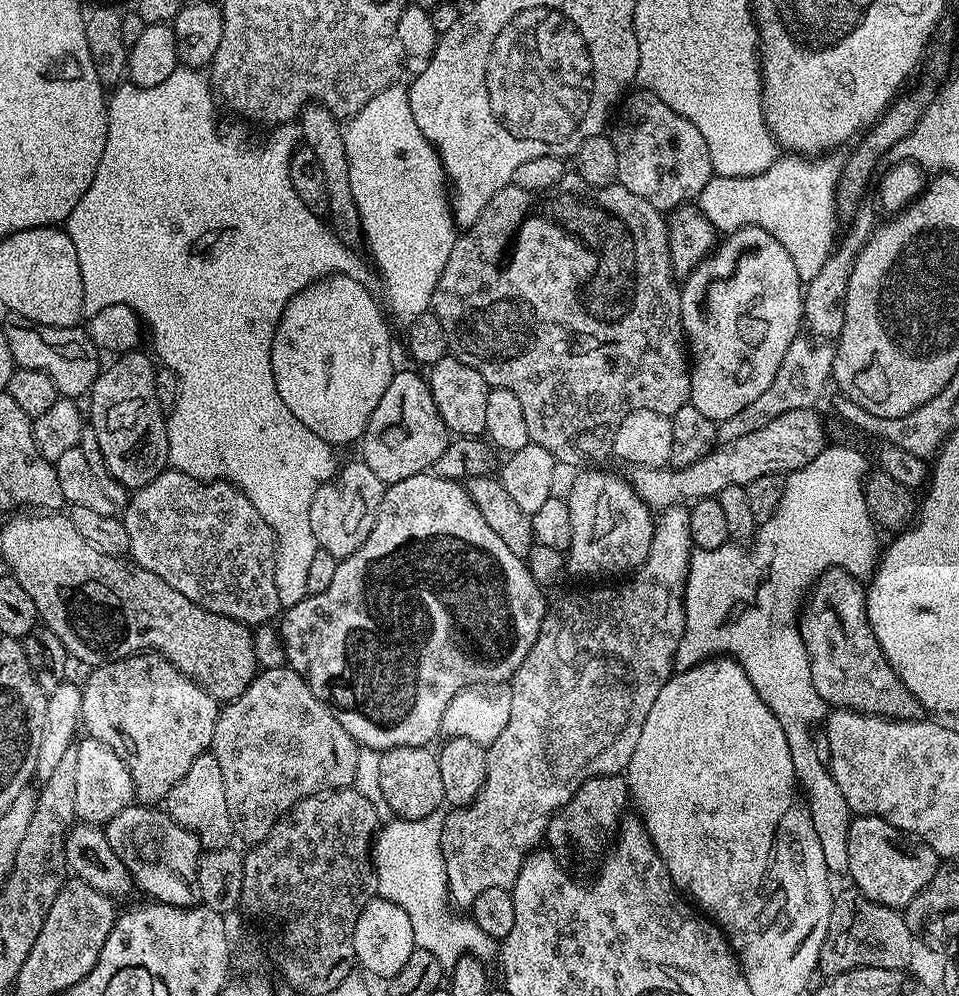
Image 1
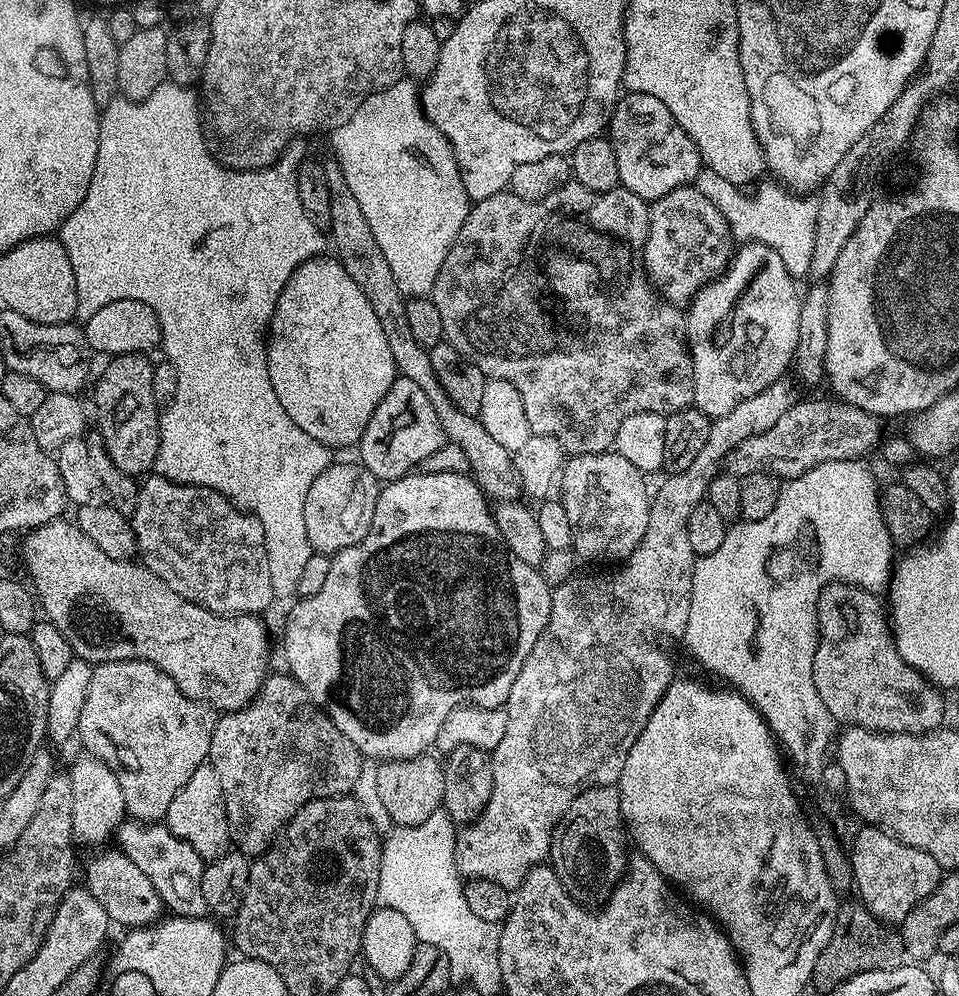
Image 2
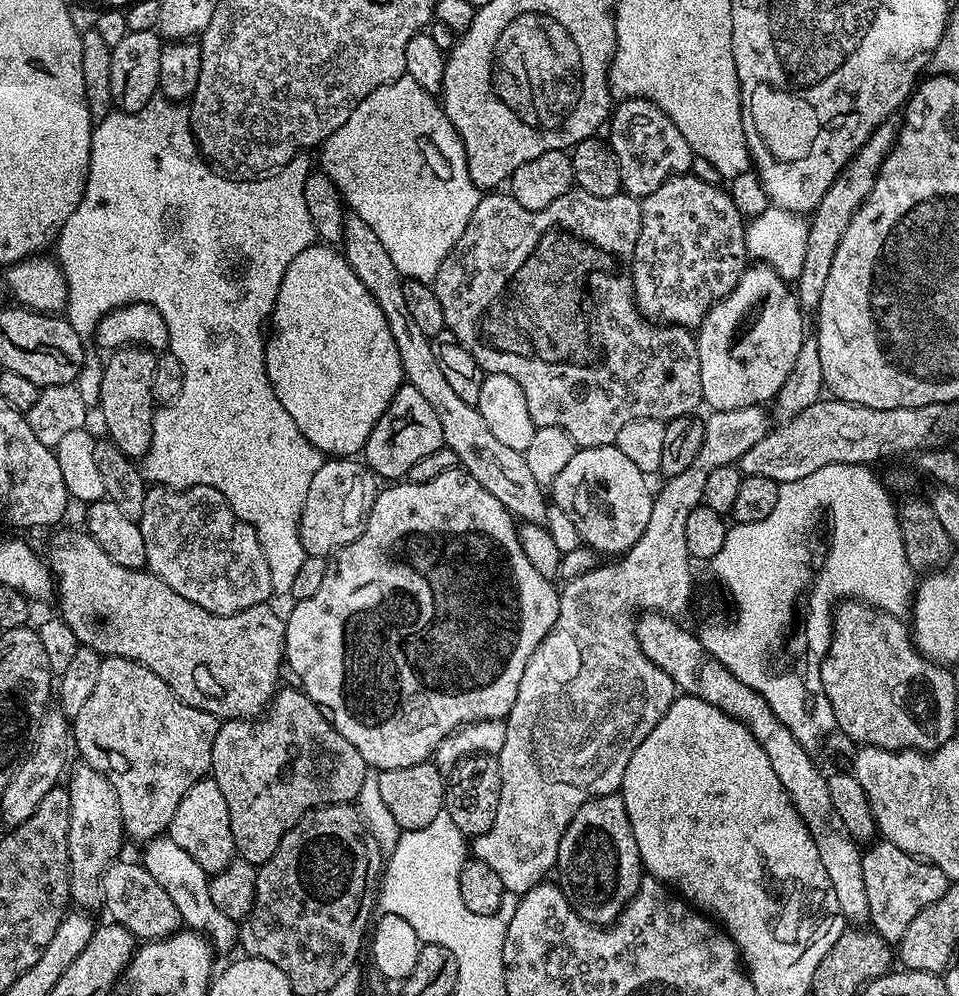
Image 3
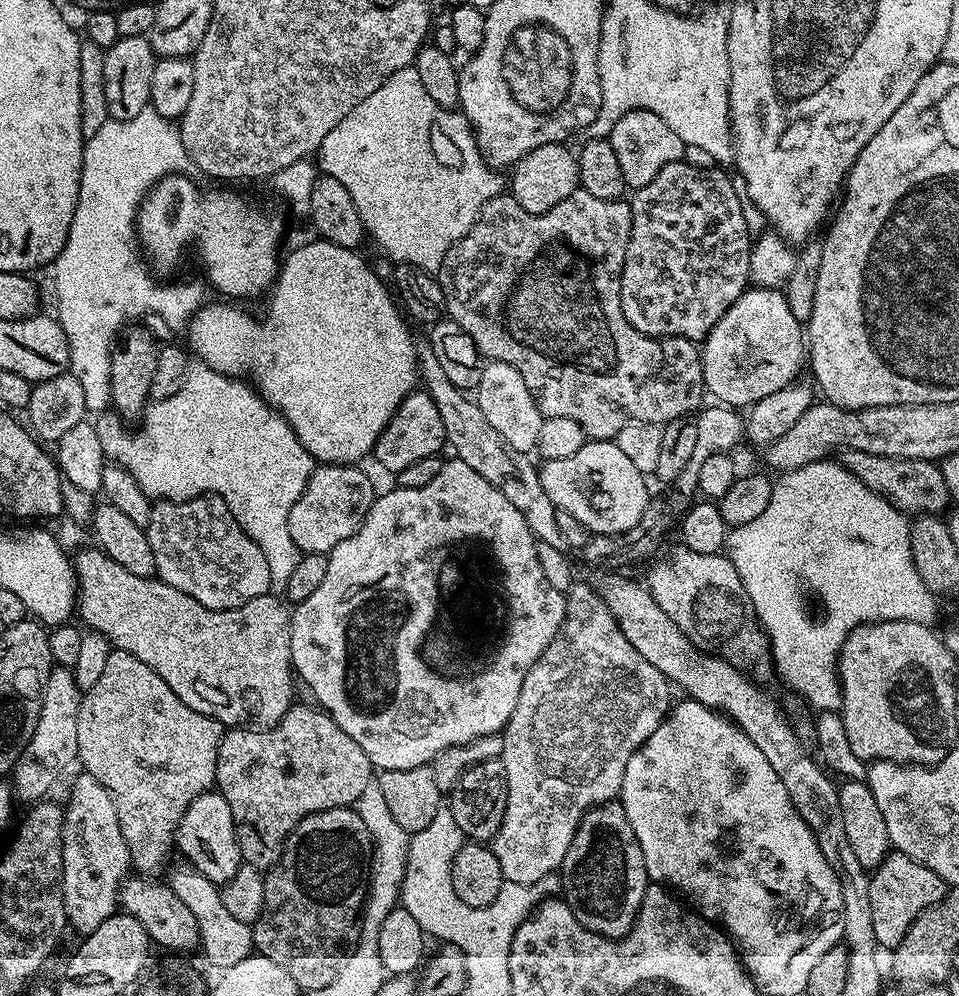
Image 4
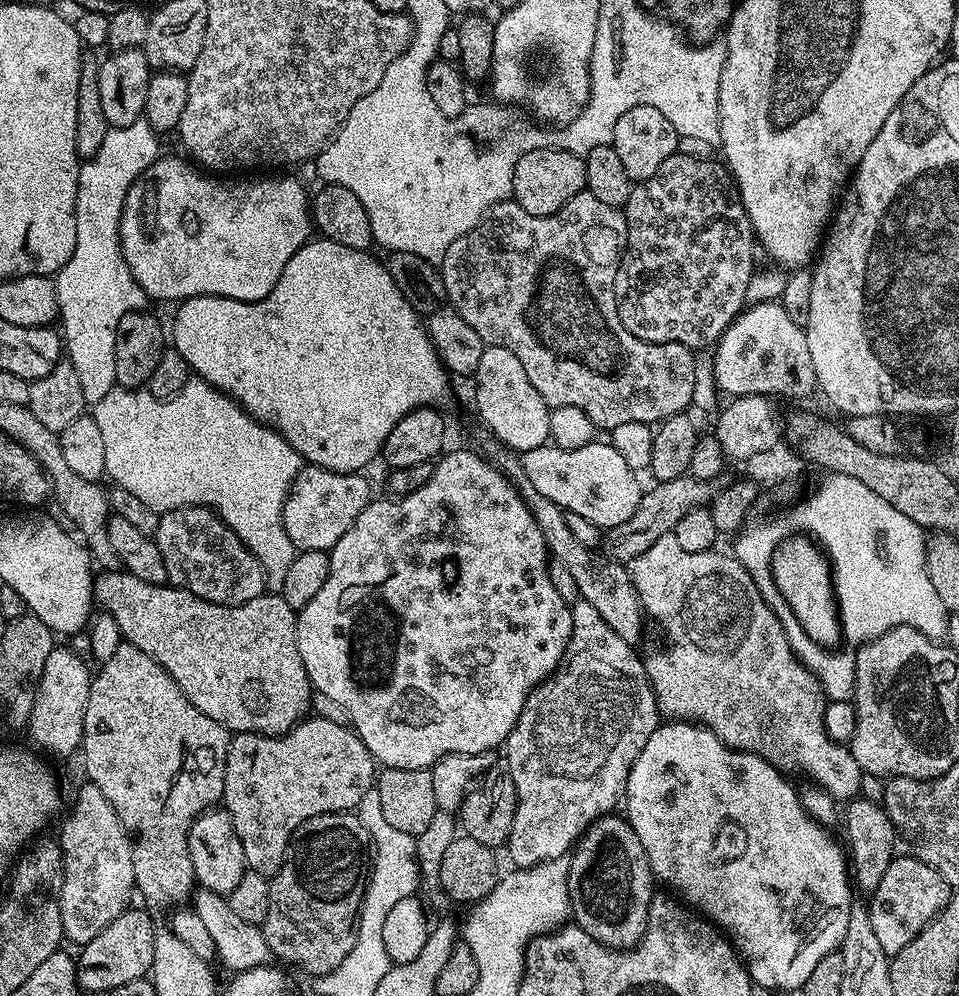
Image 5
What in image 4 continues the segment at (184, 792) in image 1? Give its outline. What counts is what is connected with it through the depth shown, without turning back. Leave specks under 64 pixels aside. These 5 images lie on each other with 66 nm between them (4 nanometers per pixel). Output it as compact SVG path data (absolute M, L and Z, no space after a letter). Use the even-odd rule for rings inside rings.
M209 790L198 794L190 806L182 814L176 827L175 847L181 852L183 859L197 868L210 882L218 886L224 885L238 874L242 863L240 847L234 826L234 814L230 814L230 802L218 790Z

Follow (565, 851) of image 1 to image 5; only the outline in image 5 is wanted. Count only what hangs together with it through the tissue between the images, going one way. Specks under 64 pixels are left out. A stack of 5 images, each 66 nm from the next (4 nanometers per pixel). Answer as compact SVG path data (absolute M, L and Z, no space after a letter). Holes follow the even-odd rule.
M623 815L600 816L576 841L568 860L568 902L577 928L607 948L635 948L644 936L654 895L652 867Z

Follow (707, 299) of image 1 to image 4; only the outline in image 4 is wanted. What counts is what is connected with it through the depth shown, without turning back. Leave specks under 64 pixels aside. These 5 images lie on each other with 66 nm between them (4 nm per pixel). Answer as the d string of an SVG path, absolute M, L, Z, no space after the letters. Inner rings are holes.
M752 286L718 318L702 342L702 359L707 395L733 410L744 410L801 375L800 367L806 364L806 332L790 314L781 289Z

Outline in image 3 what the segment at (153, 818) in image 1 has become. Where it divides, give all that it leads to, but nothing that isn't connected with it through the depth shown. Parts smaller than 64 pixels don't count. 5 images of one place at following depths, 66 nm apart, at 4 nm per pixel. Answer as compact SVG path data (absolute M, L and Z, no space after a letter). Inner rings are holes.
M166 834L147 841L143 848L142 863L145 870L158 881L162 890L166 890L166 894L170 894L174 906L178 906L181 921L191 931L204 936L217 953L228 952L232 947L235 949L240 938L240 929L237 921L226 918L226 914L222 914L222 910L214 906L208 885L209 873L204 872L202 866L198 866L198 862L194 862L194 858L190 858L190 854L186 854L186 850L182 850L182 846L178 846L178 842L174 842Z

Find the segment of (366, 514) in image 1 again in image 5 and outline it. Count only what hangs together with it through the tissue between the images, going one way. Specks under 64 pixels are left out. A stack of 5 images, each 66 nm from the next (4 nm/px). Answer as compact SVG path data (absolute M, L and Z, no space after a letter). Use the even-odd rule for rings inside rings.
M316 464L301 467L284 503L284 526L290 542L302 552L328 552L354 526L358 514L370 503L368 480L360 472L331 472Z

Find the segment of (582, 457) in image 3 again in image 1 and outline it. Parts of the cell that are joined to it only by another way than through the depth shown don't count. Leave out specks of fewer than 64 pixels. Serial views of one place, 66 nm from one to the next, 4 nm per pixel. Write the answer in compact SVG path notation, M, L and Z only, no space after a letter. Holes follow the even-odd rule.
M580 470L572 489L566 492L570 510L570 534L572 541L566 553L566 568L576 576L616 576L619 572L631 573L640 567L650 554L650 542L654 527L654 516L643 504L623 475L600 470Z

